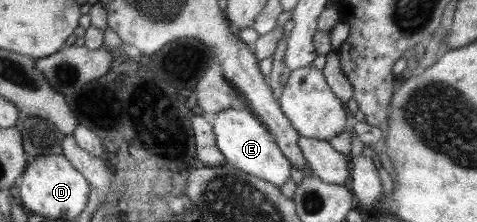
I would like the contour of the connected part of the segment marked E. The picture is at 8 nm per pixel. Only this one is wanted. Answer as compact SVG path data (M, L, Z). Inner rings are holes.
M233 106L209 117L216 146L228 163L252 176L261 178L278 189L288 182L291 170L290 162L276 146L273 136L266 130L266 126L257 120L251 110L245 106Z

